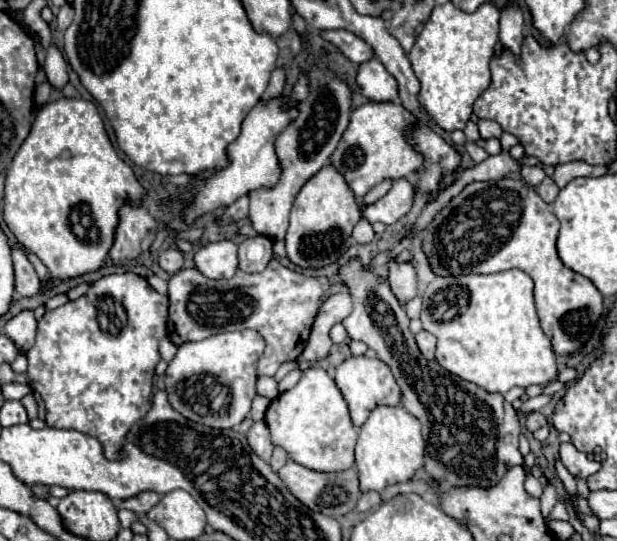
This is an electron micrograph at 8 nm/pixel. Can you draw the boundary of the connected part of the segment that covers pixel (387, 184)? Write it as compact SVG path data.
M387 179L387 181L381 181L379 185L375 185L375 187L363 197L363 205L371 205L371 203L375 203L375 201L381 199L389 189L391 189L391 181L389 181L389 179Z

